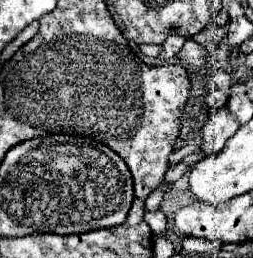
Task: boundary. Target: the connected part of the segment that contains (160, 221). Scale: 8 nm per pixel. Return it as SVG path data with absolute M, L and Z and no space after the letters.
M157 210L157 212L147 212L147 214L145 214L145 222L151 226L151 230L153 230L155 236L163 236L163 238L167 238L167 230L169 230L169 226L167 226L165 214L163 214L161 210Z

